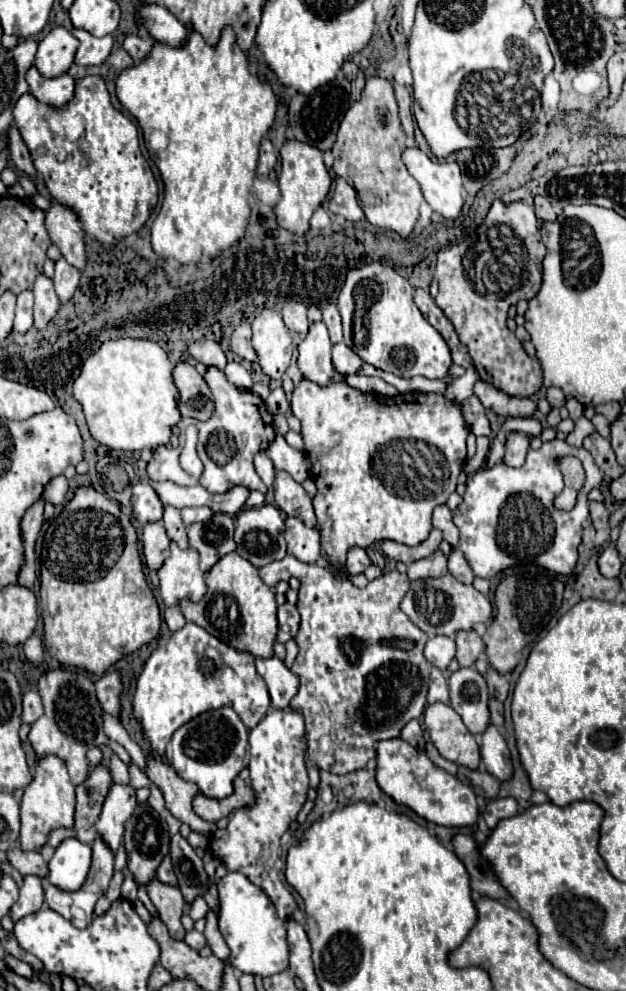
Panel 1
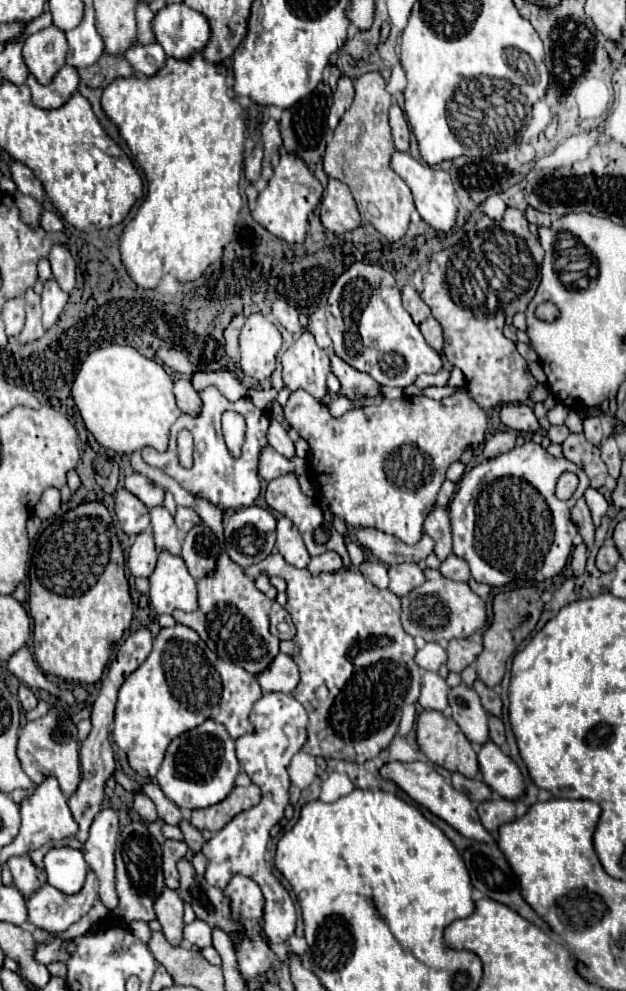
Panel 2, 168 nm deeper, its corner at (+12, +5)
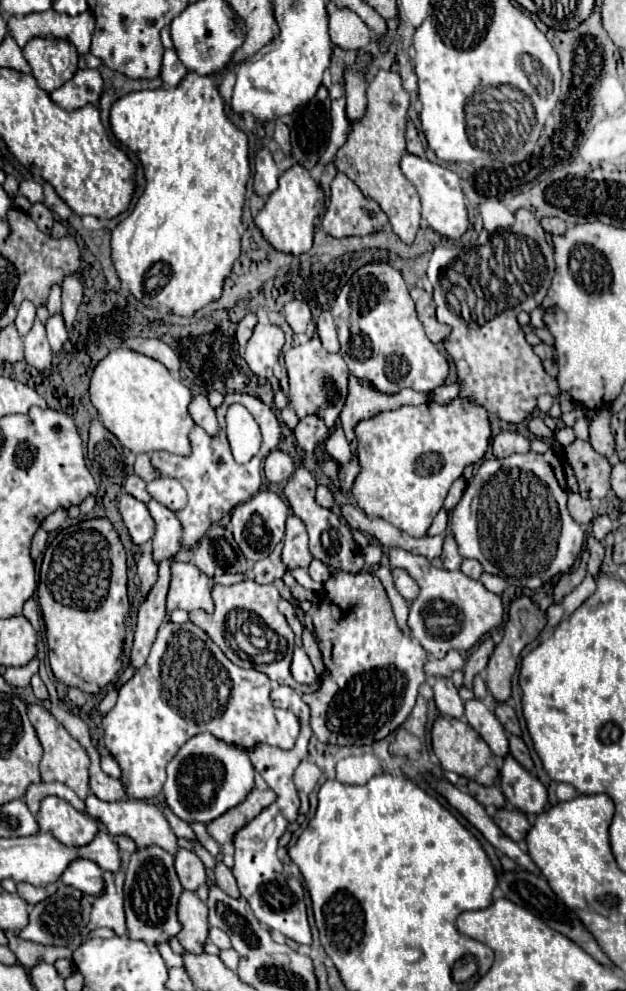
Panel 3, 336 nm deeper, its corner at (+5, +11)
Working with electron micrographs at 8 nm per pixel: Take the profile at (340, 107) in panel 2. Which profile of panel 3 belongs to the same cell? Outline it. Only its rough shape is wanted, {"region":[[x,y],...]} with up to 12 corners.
{"region":[[332,100],[332,136],[320,166],[334,160],[346,142],[350,124],[346,100]]}

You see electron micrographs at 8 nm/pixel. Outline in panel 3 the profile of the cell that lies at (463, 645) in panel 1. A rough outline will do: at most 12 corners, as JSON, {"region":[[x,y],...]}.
{"region":[[486,638],[466,660],[464,686],[472,688],[474,676],[484,672],[494,640]]}

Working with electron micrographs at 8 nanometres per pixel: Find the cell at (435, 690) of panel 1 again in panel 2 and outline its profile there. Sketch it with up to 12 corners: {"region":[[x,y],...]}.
{"region":[[425,672],[419,704],[447,710],[449,686],[437,672]]}

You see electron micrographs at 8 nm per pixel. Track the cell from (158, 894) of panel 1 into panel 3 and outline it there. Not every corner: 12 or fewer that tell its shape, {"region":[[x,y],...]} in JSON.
{"region":[[184,890],[178,904],[186,952],[202,954],[208,906]]}

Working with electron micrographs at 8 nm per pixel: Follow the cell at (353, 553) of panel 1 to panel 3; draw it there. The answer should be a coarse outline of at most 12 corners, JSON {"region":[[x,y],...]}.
{"region":[[312,560],[308,576],[322,584],[330,578],[328,568],[320,560]]}

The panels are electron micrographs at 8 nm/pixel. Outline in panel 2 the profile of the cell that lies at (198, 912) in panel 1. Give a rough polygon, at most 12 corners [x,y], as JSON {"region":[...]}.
{"region":[[195,918],[183,928],[185,942],[211,946],[211,928]]}

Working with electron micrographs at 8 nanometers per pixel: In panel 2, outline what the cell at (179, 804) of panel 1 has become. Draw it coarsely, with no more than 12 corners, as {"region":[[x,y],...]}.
{"region":[[181,820],[187,846],[193,852],[201,850],[203,836],[189,820]]}

